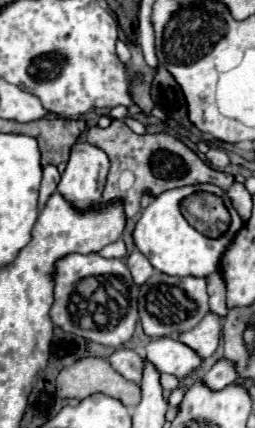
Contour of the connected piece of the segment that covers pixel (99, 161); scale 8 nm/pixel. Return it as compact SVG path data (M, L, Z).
M78 142L72 148L66 172L58 184L58 192L80 212L94 210L102 204L100 200L108 168L110 160L100 148L88 142Z

